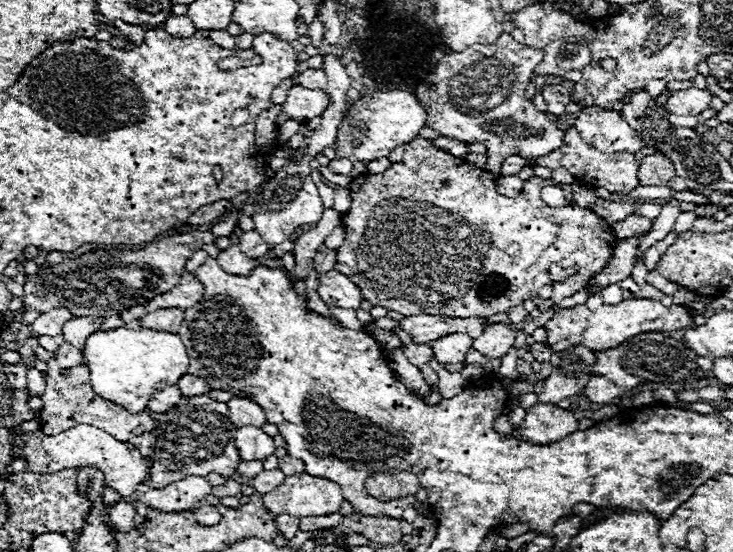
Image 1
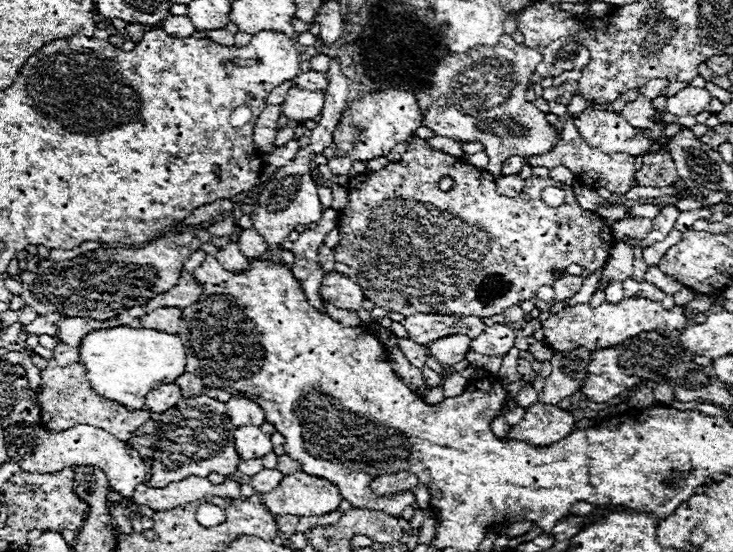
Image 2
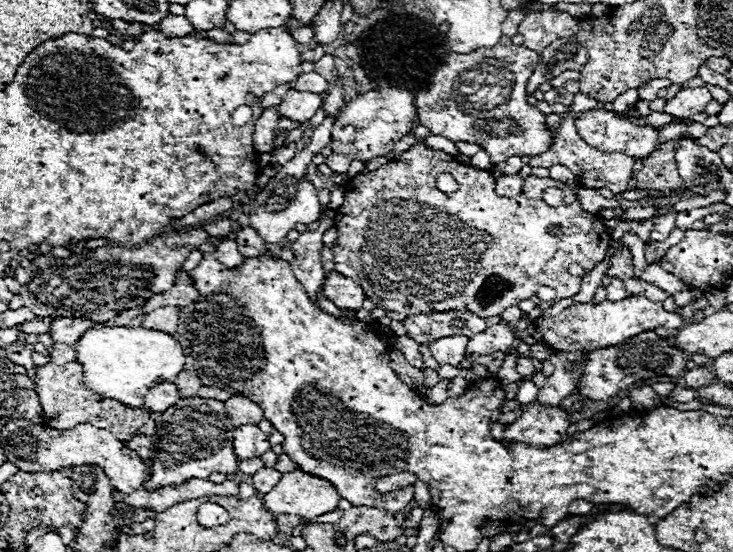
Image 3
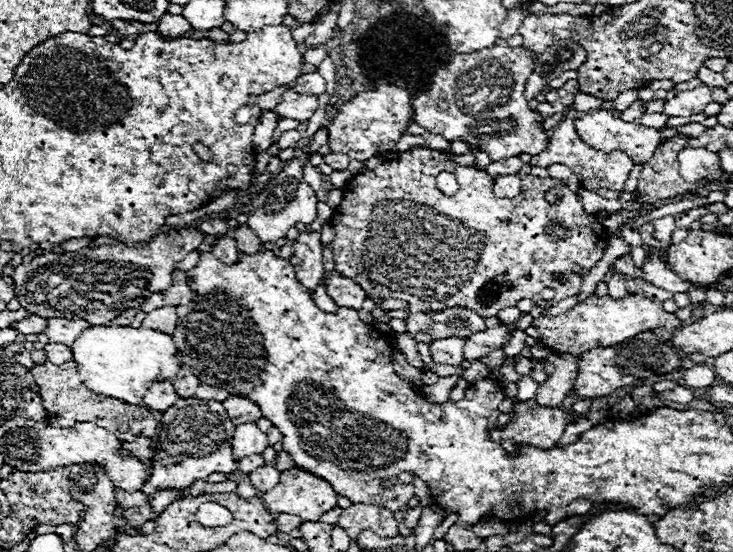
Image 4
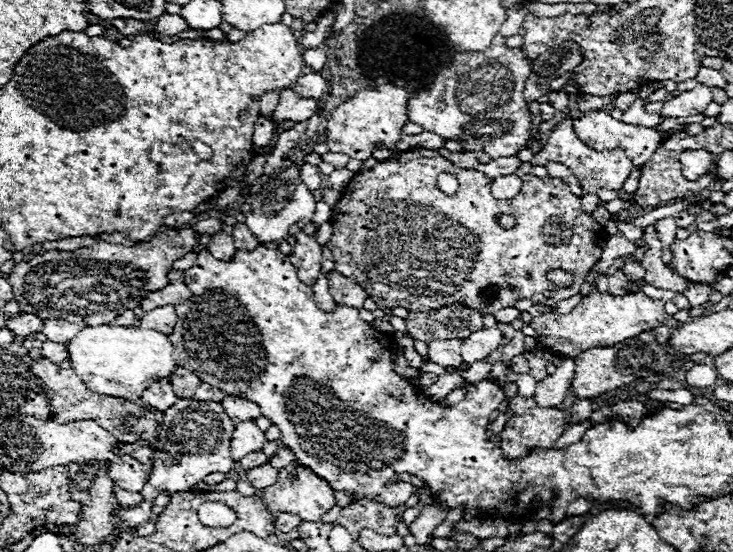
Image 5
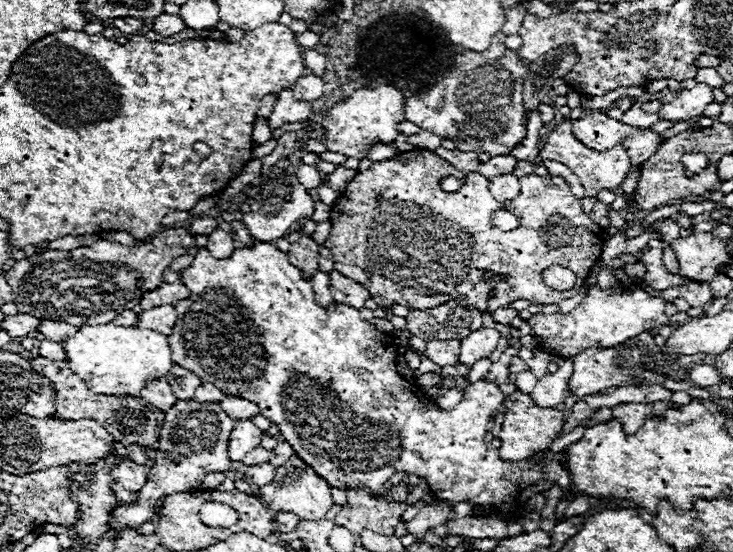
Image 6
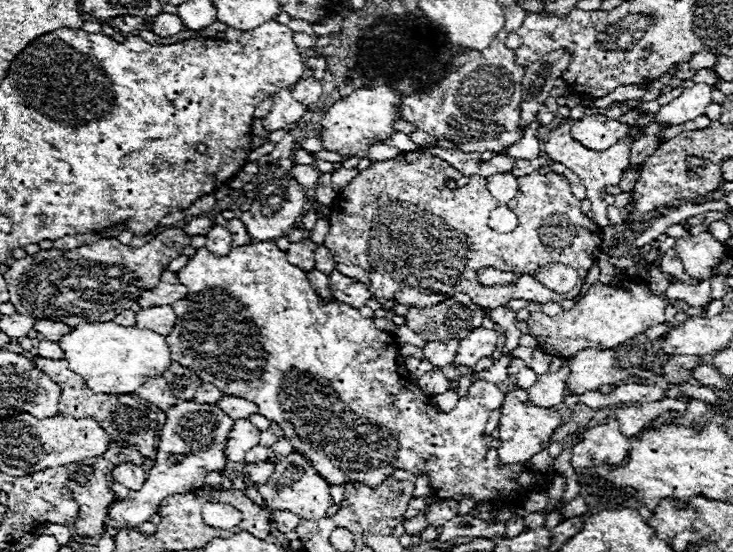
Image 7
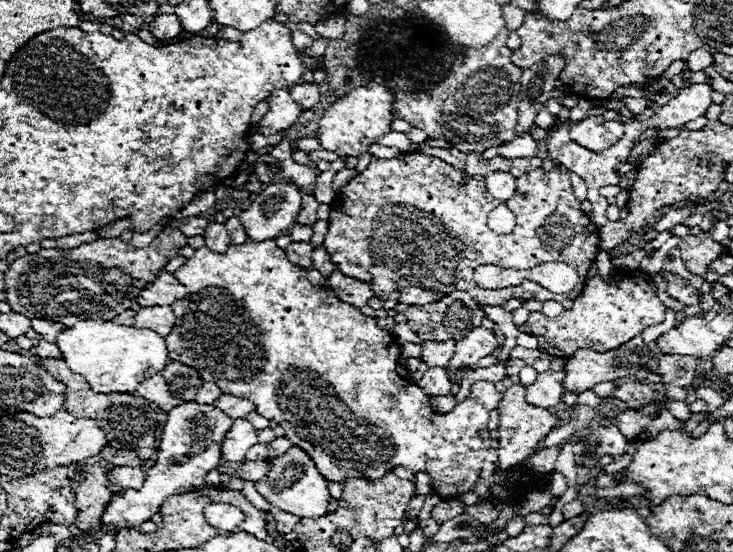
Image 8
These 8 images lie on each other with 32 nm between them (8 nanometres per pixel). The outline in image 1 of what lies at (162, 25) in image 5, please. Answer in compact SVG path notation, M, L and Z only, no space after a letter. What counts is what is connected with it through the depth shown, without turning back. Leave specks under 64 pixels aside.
M170 16L170 20L166 20L164 24L164 30L174 38L190 38L196 34L198 28L194 28L188 16Z

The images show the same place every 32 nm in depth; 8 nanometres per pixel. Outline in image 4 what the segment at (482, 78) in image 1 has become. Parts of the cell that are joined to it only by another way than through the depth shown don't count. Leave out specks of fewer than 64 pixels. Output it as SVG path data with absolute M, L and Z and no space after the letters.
M500 38L492 48L466 56L452 54L448 64L434 74L430 90L420 92L412 100L414 122L446 140L468 142L484 150L492 160L504 160L522 152L532 156L544 152L550 142L542 128L544 118L540 112L530 110L524 98L526 80L534 72L538 56L522 46L514 48L502 44L508 42Z

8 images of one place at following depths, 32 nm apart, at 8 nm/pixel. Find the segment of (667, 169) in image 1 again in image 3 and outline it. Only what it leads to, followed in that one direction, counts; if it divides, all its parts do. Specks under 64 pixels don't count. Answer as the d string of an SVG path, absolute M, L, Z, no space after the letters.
M674 140L654 150L642 164L644 168L636 174L638 188L650 188L660 192L682 192L686 188L676 170Z

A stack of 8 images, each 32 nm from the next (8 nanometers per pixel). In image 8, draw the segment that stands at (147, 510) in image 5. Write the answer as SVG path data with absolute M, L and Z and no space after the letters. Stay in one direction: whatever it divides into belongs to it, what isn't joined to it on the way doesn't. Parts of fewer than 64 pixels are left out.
M184 402L174 406L168 412L168 420L162 430L162 440L158 448L156 464L148 470L144 486L140 490L128 488L124 494L114 494L106 512L102 516L104 524L118 524L120 528L138 528L142 522L152 520L160 512L162 502L174 494L186 494L194 488L204 486L204 478L210 470L216 470L224 464L222 460L222 442L226 432L232 426L232 418L212 404Z

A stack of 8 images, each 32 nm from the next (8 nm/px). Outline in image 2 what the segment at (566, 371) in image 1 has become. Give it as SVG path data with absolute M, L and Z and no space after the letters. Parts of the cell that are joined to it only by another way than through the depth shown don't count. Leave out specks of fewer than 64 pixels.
M576 348L568 352L554 352L550 363L552 374L546 378L544 390L538 394L542 404L558 404L560 400L580 392L586 382L586 366L592 360L592 352Z

